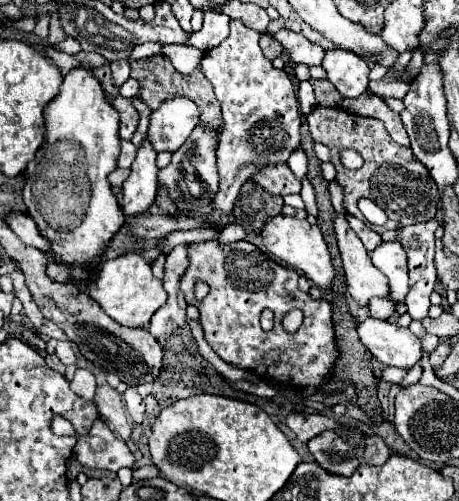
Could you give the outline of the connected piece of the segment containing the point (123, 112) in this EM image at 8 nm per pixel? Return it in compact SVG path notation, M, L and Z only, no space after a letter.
M117 97L113 101L113 105L119 111L119 137L121 139L131 139L135 129L137 129L137 123L139 123L137 109L133 107L131 99L123 99L123 97Z

